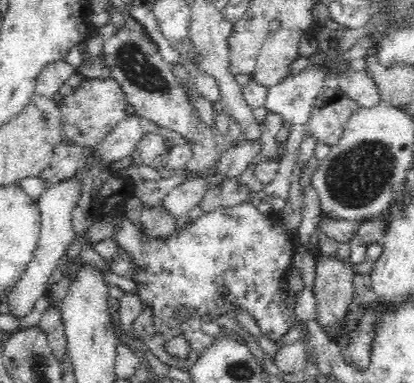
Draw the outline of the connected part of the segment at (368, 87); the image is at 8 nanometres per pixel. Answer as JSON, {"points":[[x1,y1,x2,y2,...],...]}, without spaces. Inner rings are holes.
{"points":[[358,68,338,76,338,86,360,107,371,108,380,103,376,88,372,86,366,73]]}

